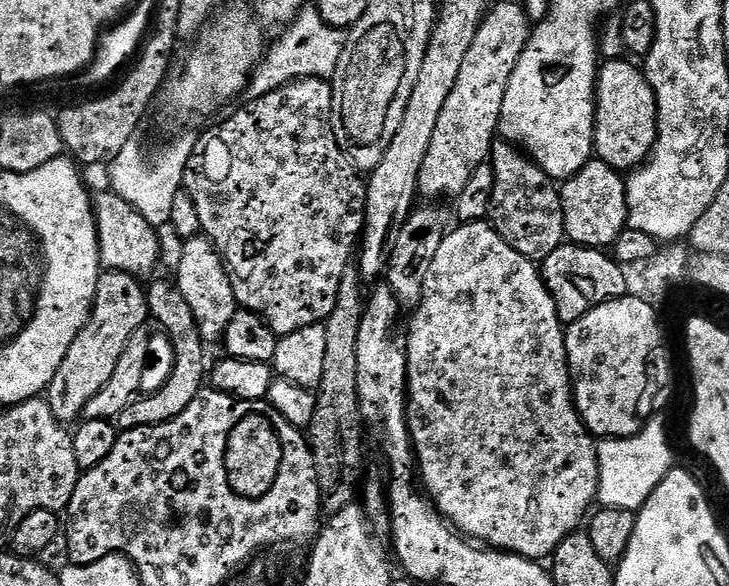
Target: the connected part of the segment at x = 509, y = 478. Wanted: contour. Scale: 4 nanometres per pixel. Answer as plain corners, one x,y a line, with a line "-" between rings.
488,222
461,223
447,233
438,254
426,271
424,282
419,289
420,305
412,320
412,330
408,333
408,391
406,393
406,415
408,430
412,434
412,447
418,461
418,476
424,479
423,491
427,493
437,512
449,521
451,527
465,537
483,542
496,550
508,554
525,556
528,560
544,562
555,553
556,547
589,515
588,507
598,500
600,491
600,466
597,456
597,441
584,427
576,410
574,385
568,371
568,355
564,345
565,325
557,312
557,300
548,292
541,276
541,269
533,261
526,259
512,248
495,227

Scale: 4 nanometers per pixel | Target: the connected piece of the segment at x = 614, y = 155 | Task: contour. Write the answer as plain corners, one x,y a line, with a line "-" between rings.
621,58
601,63
596,81
594,152
620,174
624,174
627,168
640,168
649,159
657,136
655,92
645,73
631,62
631,59

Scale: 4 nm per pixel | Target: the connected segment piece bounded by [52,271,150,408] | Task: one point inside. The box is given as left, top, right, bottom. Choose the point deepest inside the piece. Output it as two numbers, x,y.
121,307

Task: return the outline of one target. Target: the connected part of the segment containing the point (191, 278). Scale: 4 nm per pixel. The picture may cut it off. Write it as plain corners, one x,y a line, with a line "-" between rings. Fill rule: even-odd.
196,235
183,243
176,285
190,306
201,335
207,341
220,338
230,324
238,305
235,283
223,262
219,249
208,236

